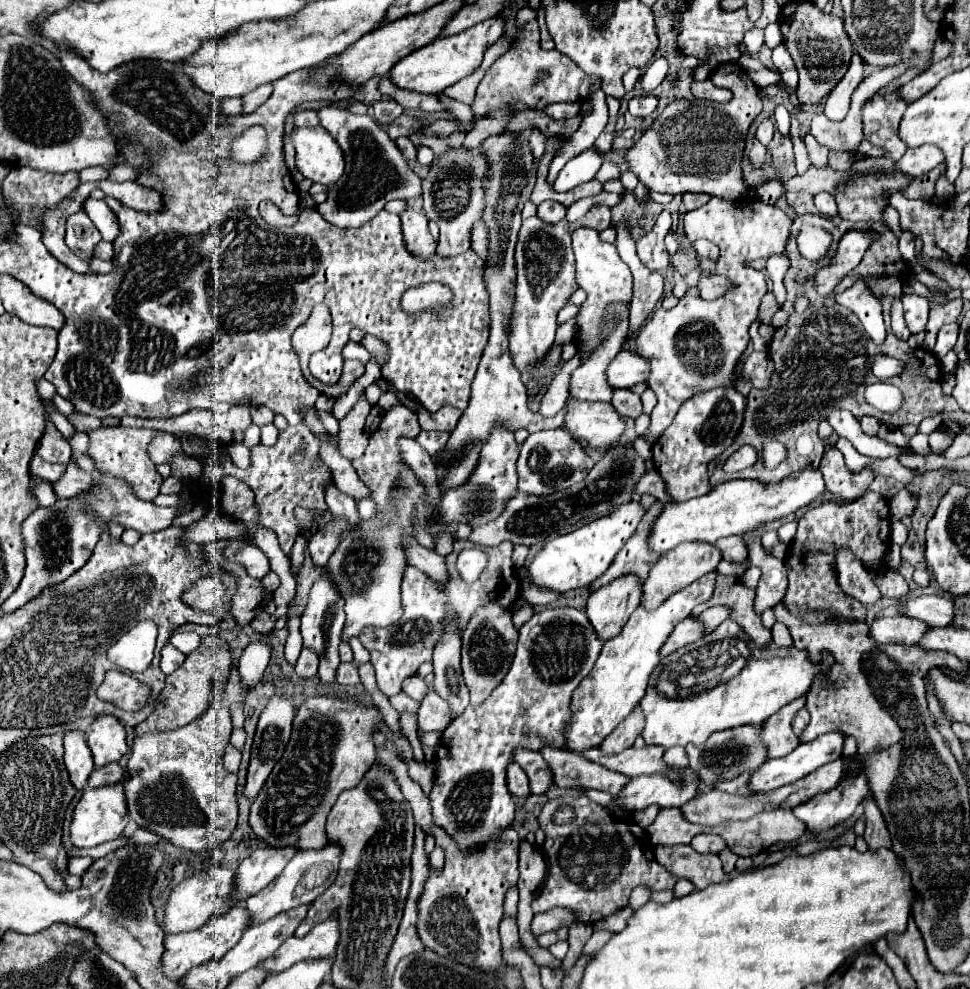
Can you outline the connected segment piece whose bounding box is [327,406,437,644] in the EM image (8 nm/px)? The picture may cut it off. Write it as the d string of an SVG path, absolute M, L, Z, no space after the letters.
M395 406L383 414L379 428L369 436L369 446L363 458L353 460L353 468L357 470L361 482L373 492L371 498L377 504L377 518L373 522L363 520L353 532L349 532L327 564L333 580L337 582L337 588L345 596L347 620L341 632L341 642L345 644L359 636L367 626L389 628L403 614L399 584L407 560L401 552L401 528L407 528L407 532L413 534L411 524L415 522L425 526L429 532L437 530L429 524L429 514L421 498L423 488L413 476L411 468L401 460L397 450L399 436L415 438L419 430L421 428L417 418L413 418L413 410L407 406Z

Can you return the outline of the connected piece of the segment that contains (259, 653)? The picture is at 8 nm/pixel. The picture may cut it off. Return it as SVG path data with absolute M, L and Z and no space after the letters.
M251 642L249 648L243 650L241 658L239 658L239 676L241 676L241 684L243 684L243 690L245 694L261 682L263 678L263 672L269 664L269 654L271 654L271 648L263 642Z

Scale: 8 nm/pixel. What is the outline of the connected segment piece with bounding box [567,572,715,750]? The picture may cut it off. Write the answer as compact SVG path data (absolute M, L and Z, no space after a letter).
M709 572L705 578L689 584L687 588L671 594L659 608L647 610L643 604L629 616L625 628L615 638L609 638L603 644L603 650L585 680L579 684L577 692L573 692L573 720L569 724L569 740L567 748L589 748L593 744L601 744L603 738L613 732L613 728L629 716L629 712L639 704L639 700L647 692L647 682L655 666L661 662L661 646L673 632L675 624L681 622L691 610L707 602L713 596L715 588L715 572Z

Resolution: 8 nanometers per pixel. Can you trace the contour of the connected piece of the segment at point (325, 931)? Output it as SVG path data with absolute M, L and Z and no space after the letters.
M333 912L333 916L319 922L307 936L287 938L273 956L261 962L261 966L269 972L281 972L305 958L333 956L339 944L339 934L339 916Z

